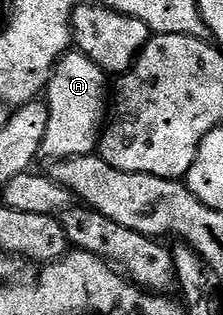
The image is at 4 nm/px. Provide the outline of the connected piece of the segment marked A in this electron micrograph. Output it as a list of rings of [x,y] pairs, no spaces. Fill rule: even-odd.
[[[70,51],[57,62],[47,86],[47,135],[43,135],[40,156],[48,159],[96,154],[107,121],[107,74],[86,53]]]

